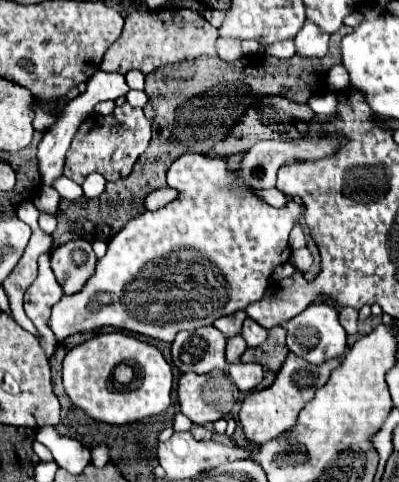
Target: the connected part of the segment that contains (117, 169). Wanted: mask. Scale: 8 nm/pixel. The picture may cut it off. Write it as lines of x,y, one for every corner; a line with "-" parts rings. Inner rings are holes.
130,104
116,106
116,112
110,116
92,114
86,118
66,154
66,166
64,176
74,180
76,184
82,184
88,174
100,172
108,182
126,178
132,172
132,166
136,160
144,154
150,142
150,120
144,116
142,108
132,108

